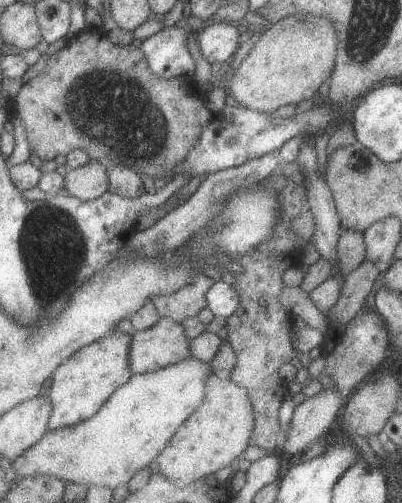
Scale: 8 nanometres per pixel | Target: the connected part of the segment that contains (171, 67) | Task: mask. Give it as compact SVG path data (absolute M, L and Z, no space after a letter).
M166 27L156 29L151 37L144 40L141 48L148 55L152 70L157 75L164 78L194 75L197 71L197 61L189 49L190 34L188 28Z

